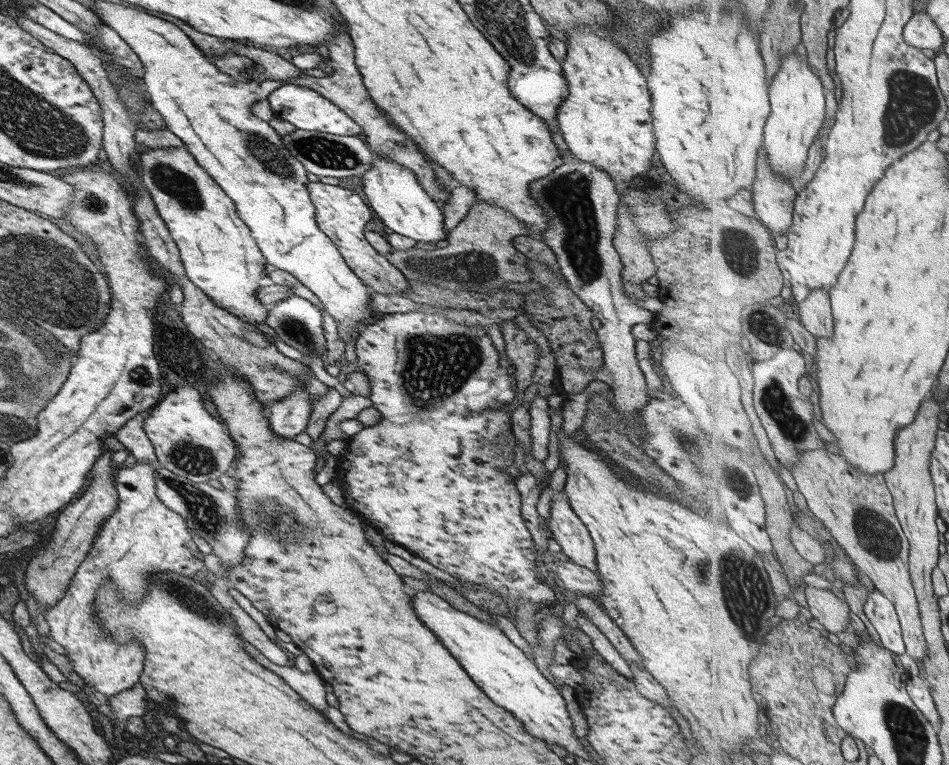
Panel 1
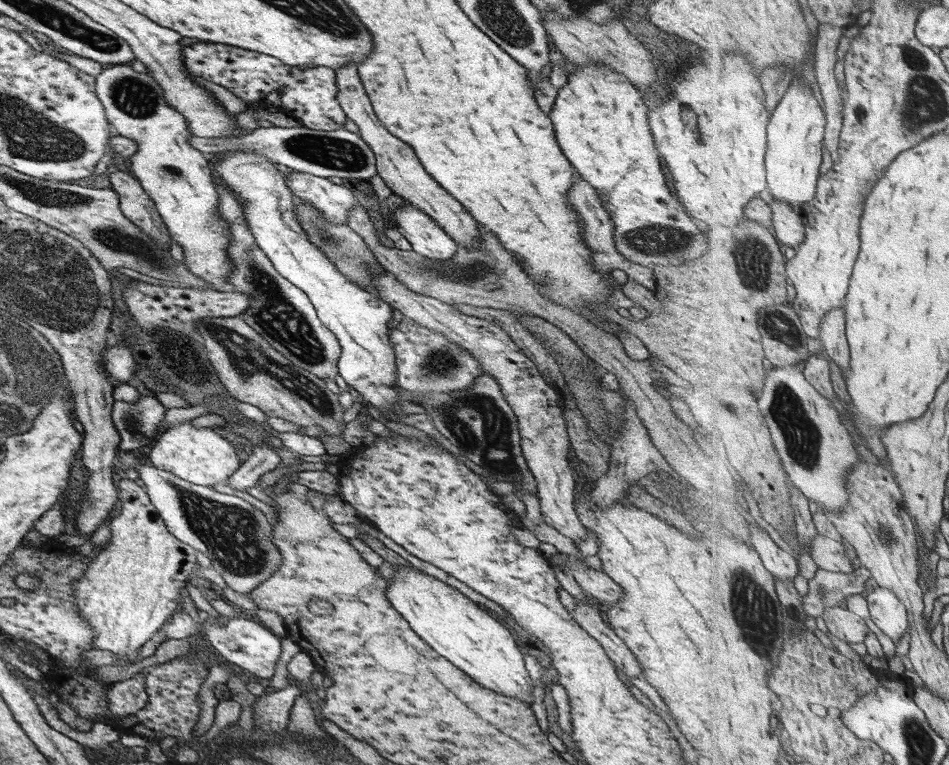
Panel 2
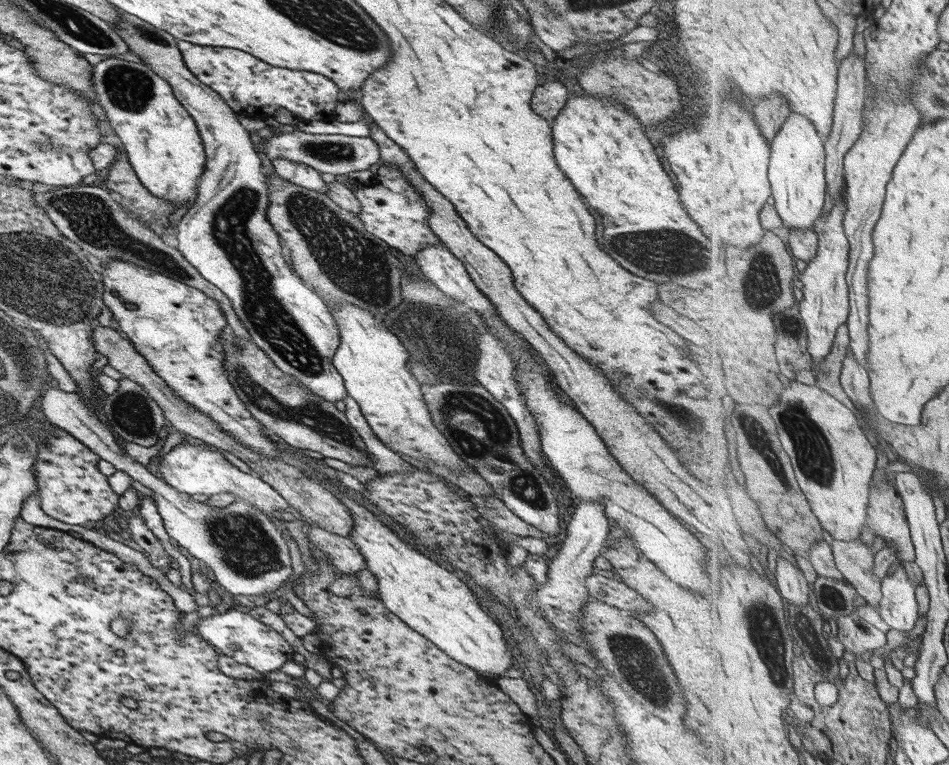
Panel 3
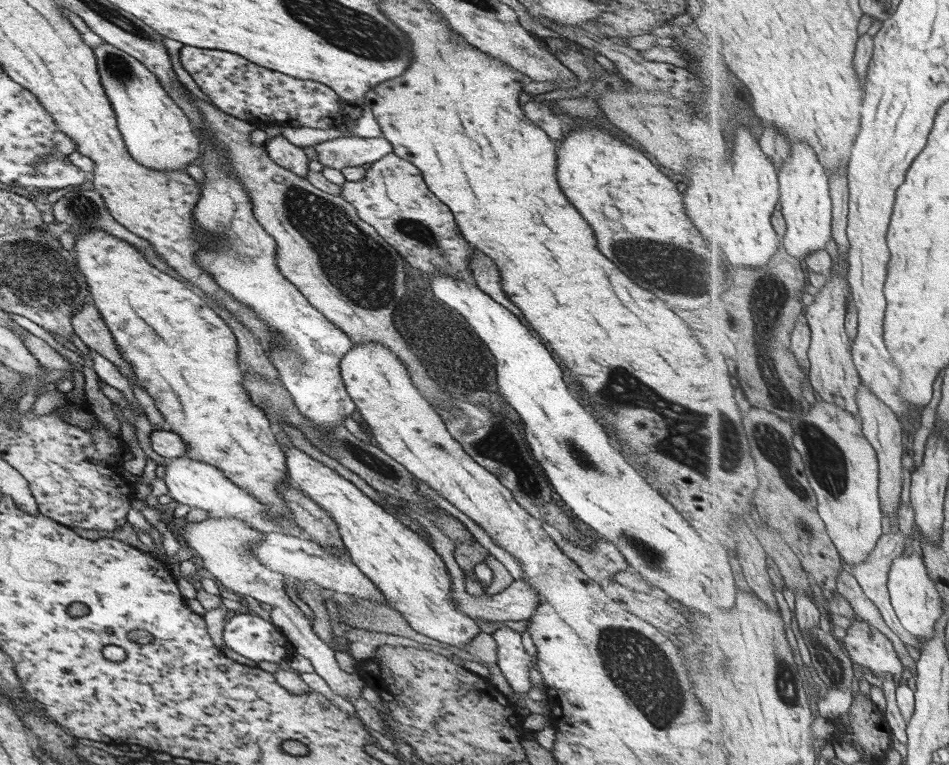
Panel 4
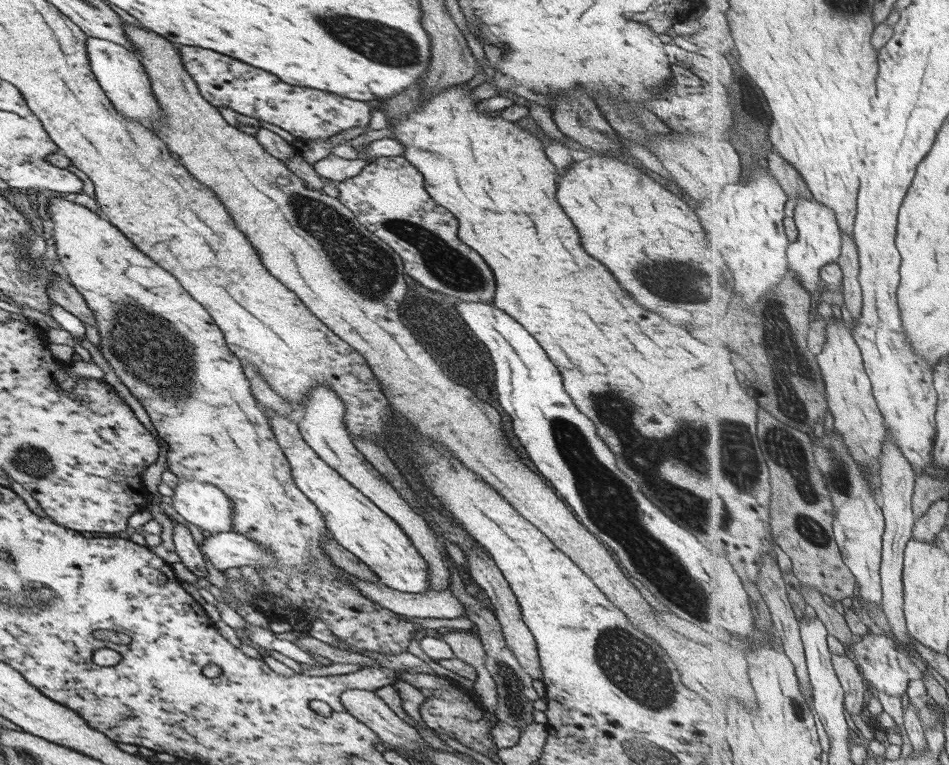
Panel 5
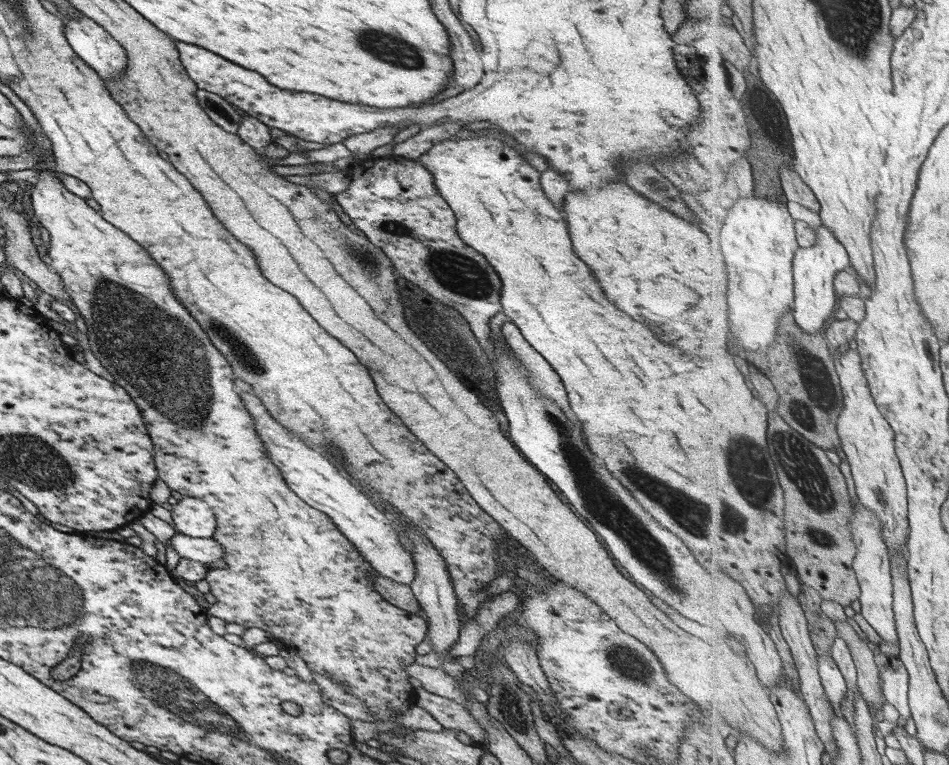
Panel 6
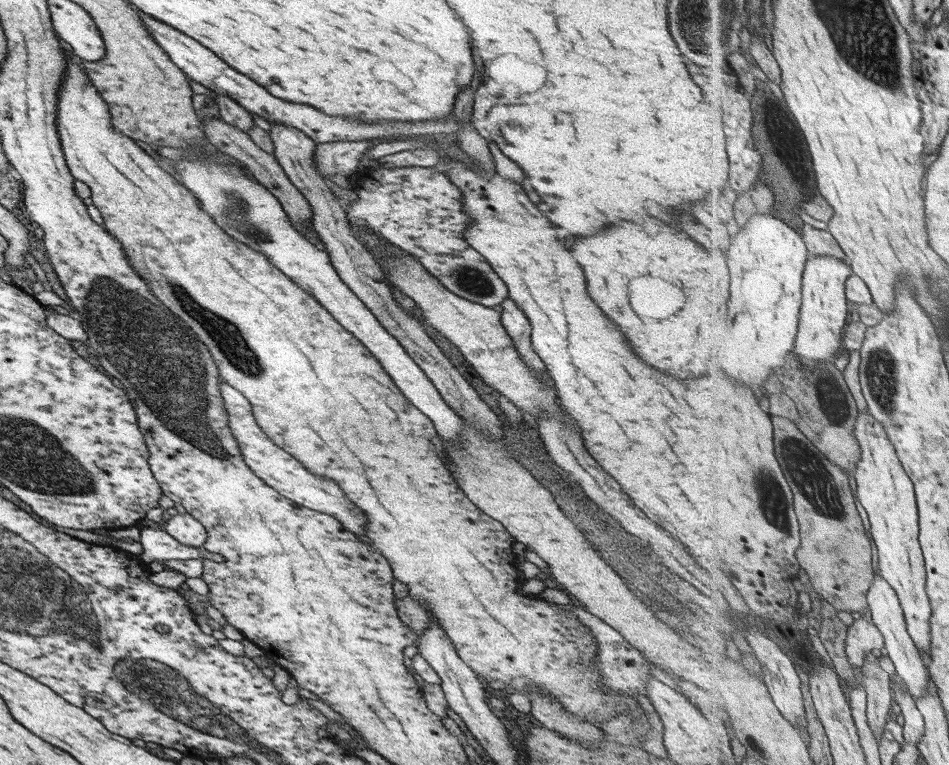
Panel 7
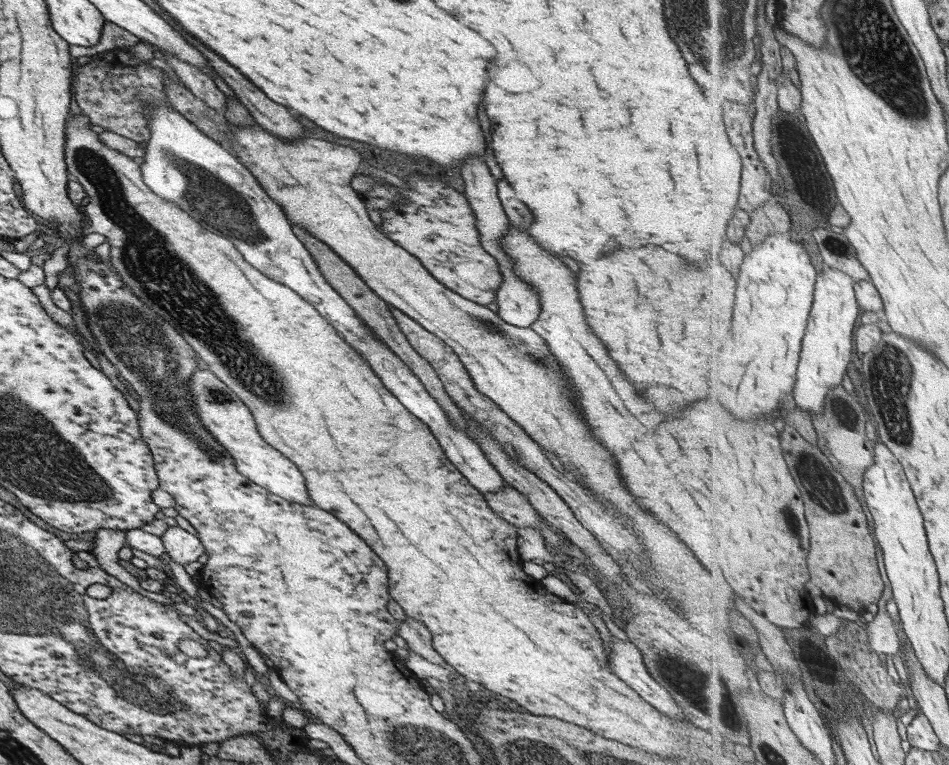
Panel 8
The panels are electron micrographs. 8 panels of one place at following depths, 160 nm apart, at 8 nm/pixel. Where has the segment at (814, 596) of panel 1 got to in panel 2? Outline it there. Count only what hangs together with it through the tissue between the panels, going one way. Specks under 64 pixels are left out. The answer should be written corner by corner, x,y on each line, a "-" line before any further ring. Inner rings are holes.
844,606
828,608
822,618
825,620
829,631
838,639
847,643
862,645
866,642
867,635
871,632
867,622
858,614

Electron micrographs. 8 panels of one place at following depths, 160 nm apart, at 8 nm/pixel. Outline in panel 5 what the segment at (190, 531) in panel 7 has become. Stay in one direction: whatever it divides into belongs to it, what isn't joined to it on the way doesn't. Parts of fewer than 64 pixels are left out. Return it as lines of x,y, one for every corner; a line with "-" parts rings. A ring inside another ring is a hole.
178,480
172,490
173,510
205,533
229,532
232,527
232,506
229,499
212,484

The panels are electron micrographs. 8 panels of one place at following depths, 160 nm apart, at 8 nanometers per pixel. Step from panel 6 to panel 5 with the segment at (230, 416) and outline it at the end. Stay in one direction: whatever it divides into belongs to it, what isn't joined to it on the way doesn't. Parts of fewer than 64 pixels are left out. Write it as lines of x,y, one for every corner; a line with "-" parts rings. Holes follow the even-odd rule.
70,197
49,198
47,212
49,213
48,219
52,224
52,236
49,243
50,250
56,254
56,259
65,270
65,274
67,274
67,278
69,278
70,286
74,287
77,293
83,297
89,310
93,313
95,320
94,327
99,332
100,347
98,350
101,352
103,360
106,360
108,365
111,366
111,370
113,370
117,378
121,380
121,384
127,387
129,393
131,393
146,410
149,420
155,428
155,432
157,432
161,440
167,443
165,469
169,470
171,474
174,474
177,480
206,482
218,488
229,499
230,506
232,506
232,527
229,529
229,532
247,537
249,541
260,544
262,548
268,550
268,552
272,554
274,560
274,565
272,567
269,565
261,565
260,567
254,568
259,578
261,578
269,590
257,592
244,578
239,581
225,577
226,590
222,592
220,601
231,609
234,608
234,602
236,602
236,600
240,600
240,602
244,602
245,604
250,604
257,611
261,612
261,614
264,614
269,623
275,621
287,622
287,618
293,618
293,616
296,616
295,620
299,618
303,619
305,616
307,618
314,618
314,620
321,620
321,622
325,622
328,630
327,632
338,638
341,642
344,642
347,645
346,650
349,650
349,652
358,652
359,654
365,654
366,652
399,654
400,652
405,652
409,640
411,640
411,638
418,639
418,637
424,635
425,629
415,622
399,618
399,615
395,614
393,611
387,610
385,607
379,606
377,603
371,602
369,599
365,598
355,587
352,587
351,583
346,581
346,578
341,573
336,571
336,566
331,562
327,554
323,552
322,544
326,539
323,535
329,533
325,528
322,514
295,486
292,476
290,475
288,462
274,439
274,434
268,423
268,418
263,413
263,408
251,397
249,381
243,374
243,364
239,362
239,359
227,348
223,336
219,328
210,318
210,314
179,286
179,281
173,278
169,272
165,272
163,268
157,266
155,262
151,262
145,254
141,254
139,249
135,248
134,244
128,238
125,238
125,235
116,226
113,226
101,215
95,214
84,206
79,206
77,203
71,201

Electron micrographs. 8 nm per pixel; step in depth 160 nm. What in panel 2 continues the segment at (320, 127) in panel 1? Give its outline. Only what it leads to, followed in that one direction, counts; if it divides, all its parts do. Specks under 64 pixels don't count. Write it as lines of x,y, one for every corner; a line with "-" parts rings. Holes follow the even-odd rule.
193,43
182,46
183,61
190,76
199,76
213,84
223,86
245,102
263,102
270,92
280,96
280,110
295,118
301,126
313,130
341,129
344,112
336,99
334,71
323,66
300,70
283,64
278,58
255,53
226,44

